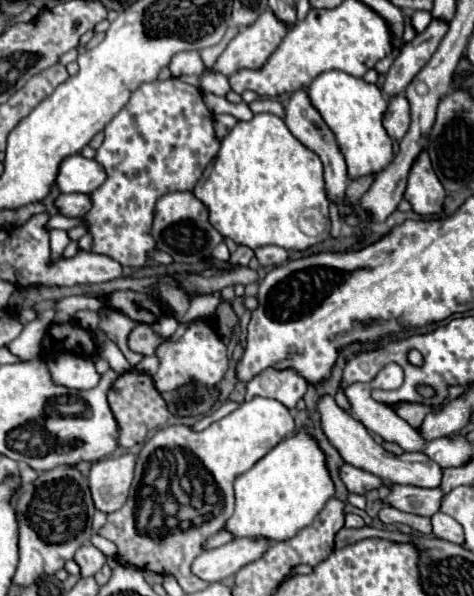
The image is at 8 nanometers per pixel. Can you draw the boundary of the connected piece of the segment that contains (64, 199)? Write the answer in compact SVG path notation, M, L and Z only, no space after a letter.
M60 194L56 206L64 216L84 216L92 208L92 200L88 194Z

